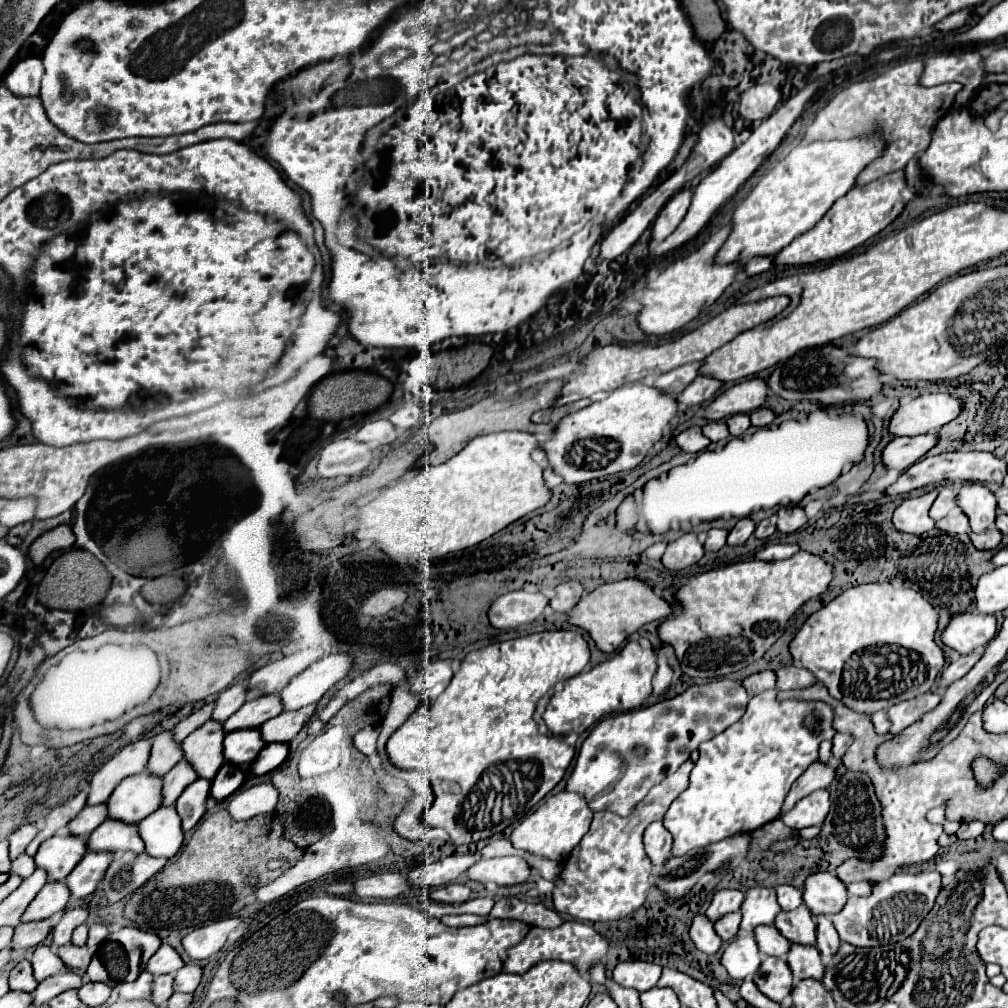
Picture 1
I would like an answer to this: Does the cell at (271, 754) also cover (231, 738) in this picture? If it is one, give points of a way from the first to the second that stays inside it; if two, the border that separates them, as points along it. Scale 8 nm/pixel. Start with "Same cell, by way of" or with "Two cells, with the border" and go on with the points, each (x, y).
Two cells, with the border (247, 770), (249, 766), (256, 760), (258, 753), (260, 753), (260, 751), (264, 748), (265, 744)

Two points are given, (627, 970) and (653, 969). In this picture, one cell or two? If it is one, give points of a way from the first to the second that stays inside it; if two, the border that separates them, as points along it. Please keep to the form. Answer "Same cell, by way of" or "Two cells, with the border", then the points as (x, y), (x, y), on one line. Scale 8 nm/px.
Same cell, by way of (641, 973)

